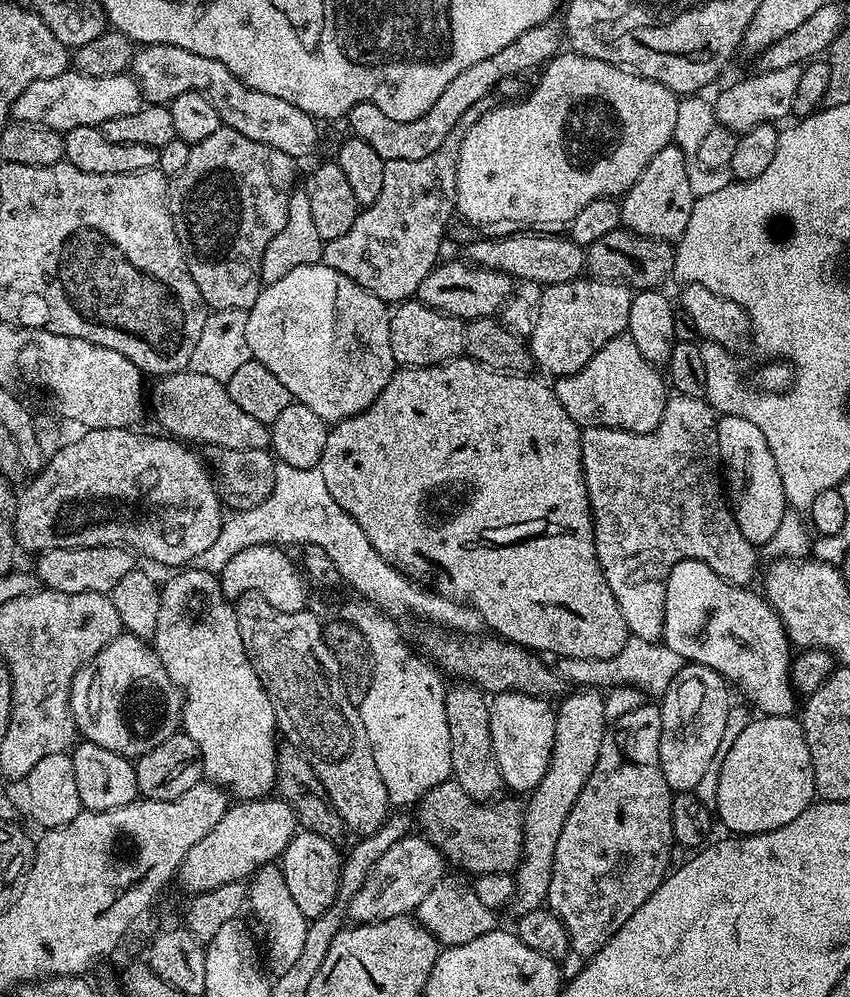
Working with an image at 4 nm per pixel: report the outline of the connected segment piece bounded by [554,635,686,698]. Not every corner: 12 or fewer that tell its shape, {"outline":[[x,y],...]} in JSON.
{"outline":[[629,635],[612,658],[561,656],[572,686],[636,688],[658,698],[686,661],[662,642]]}

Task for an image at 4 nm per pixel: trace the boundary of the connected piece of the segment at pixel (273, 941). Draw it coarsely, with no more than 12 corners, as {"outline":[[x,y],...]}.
{"outline":[[280,867],[256,869],[246,892],[267,971],[286,974],[310,921]]}

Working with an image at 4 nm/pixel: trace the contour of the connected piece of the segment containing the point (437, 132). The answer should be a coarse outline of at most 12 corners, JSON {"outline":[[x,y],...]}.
{"outline":[[559,23],[539,24],[470,66],[414,118],[348,112],[348,132],[385,160],[434,154],[495,84],[547,65]]}

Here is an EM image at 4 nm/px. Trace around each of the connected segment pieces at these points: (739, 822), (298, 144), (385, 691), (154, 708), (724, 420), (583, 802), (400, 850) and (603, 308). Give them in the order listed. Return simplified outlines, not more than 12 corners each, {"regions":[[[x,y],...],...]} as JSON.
{"regions":[[[795,715],[754,718],[719,761],[715,815],[778,830],[817,799]],[[169,44],[135,49],[147,103],[200,92],[223,127],[282,154],[315,150],[321,125],[246,86],[214,58]],[[364,598],[358,705],[393,805],[452,776],[446,680]],[[122,634],[74,674],[87,743],[129,758],[182,728],[155,647]],[[750,418],[716,429],[726,495],[746,542],[786,511],[782,474]],[[664,713],[609,723],[554,850],[563,975],[658,890]],[[423,834],[378,858],[348,904],[356,924],[415,913],[445,875]],[[577,278],[540,293],[528,348],[552,378],[623,336],[633,289]]]}

